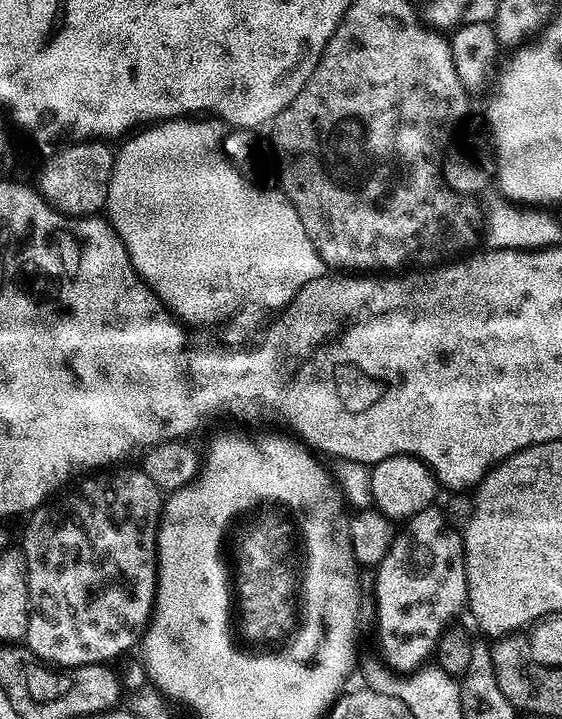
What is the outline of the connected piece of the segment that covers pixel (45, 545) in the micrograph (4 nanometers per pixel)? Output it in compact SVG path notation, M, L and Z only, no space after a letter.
M128 466L117 467L120 468L117 472L104 470L99 474L92 474L81 479L84 481L77 486L73 496L61 495L56 498L61 498L61 500L53 499L51 502L45 502L27 517L29 520L28 525L24 528L24 548L22 547L22 555L28 567L28 635L26 646L39 660L44 661L49 666L75 670L86 664L112 662L115 656L120 656L123 652L130 651L135 644L137 647L141 643L144 629L148 627L152 609L156 606L156 535L160 529L162 493L159 486L139 467L124 467Z

